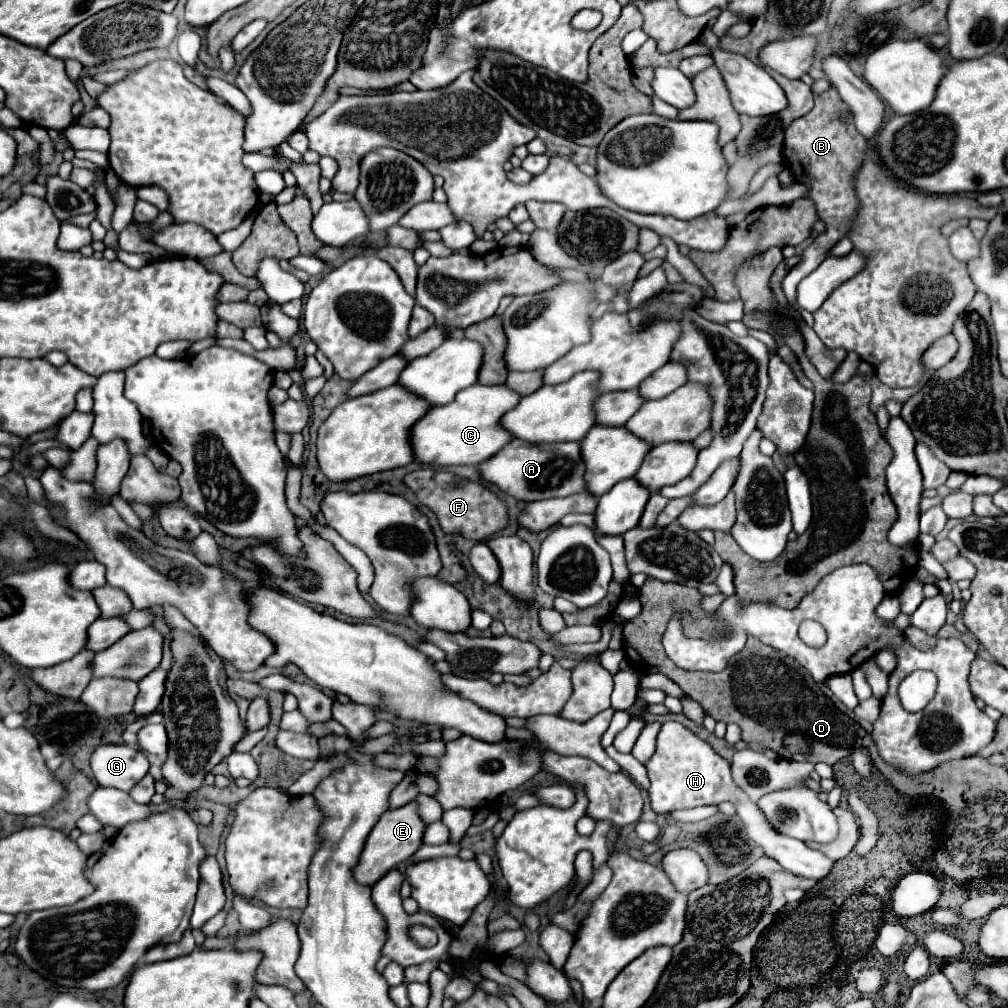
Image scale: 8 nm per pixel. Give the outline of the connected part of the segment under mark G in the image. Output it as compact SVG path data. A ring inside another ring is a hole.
M101 745L91 755L91 769L101 787L131 791L149 771L149 759L129 745Z

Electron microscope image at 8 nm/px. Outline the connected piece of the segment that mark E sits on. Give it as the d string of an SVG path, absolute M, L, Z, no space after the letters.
M411 801L399 809L389 809L381 815L381 819L377 821L377 825L373 827L373 831L367 837L365 849L361 853L361 859L353 871L355 879L363 885L375 885L383 873L391 871L393 867L401 865L403 861L407 861L423 843L423 833L425 833L425 821L419 817L417 811L417 803Z

